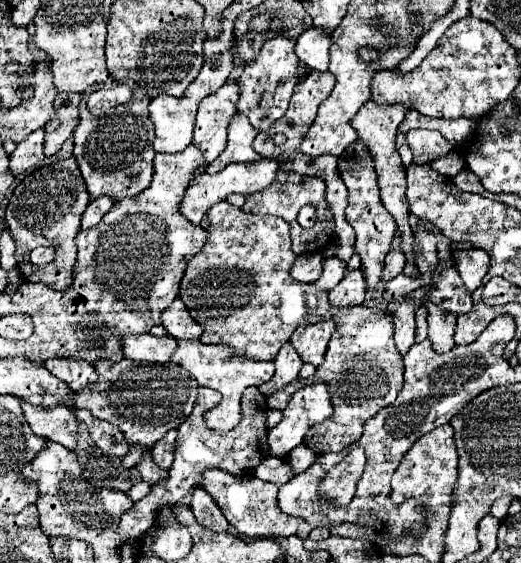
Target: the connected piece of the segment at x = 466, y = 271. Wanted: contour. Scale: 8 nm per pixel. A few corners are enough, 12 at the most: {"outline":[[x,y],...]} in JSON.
{"outline":[[478,248],[456,258],[456,268],[472,294],[488,274],[490,258]]}

